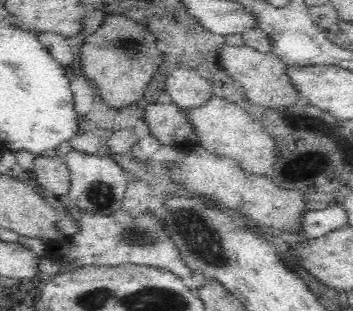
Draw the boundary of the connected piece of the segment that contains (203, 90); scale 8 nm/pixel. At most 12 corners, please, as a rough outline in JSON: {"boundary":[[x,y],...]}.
{"boundary":[[171,67],[164,91],[182,112],[213,97],[213,80]]}

